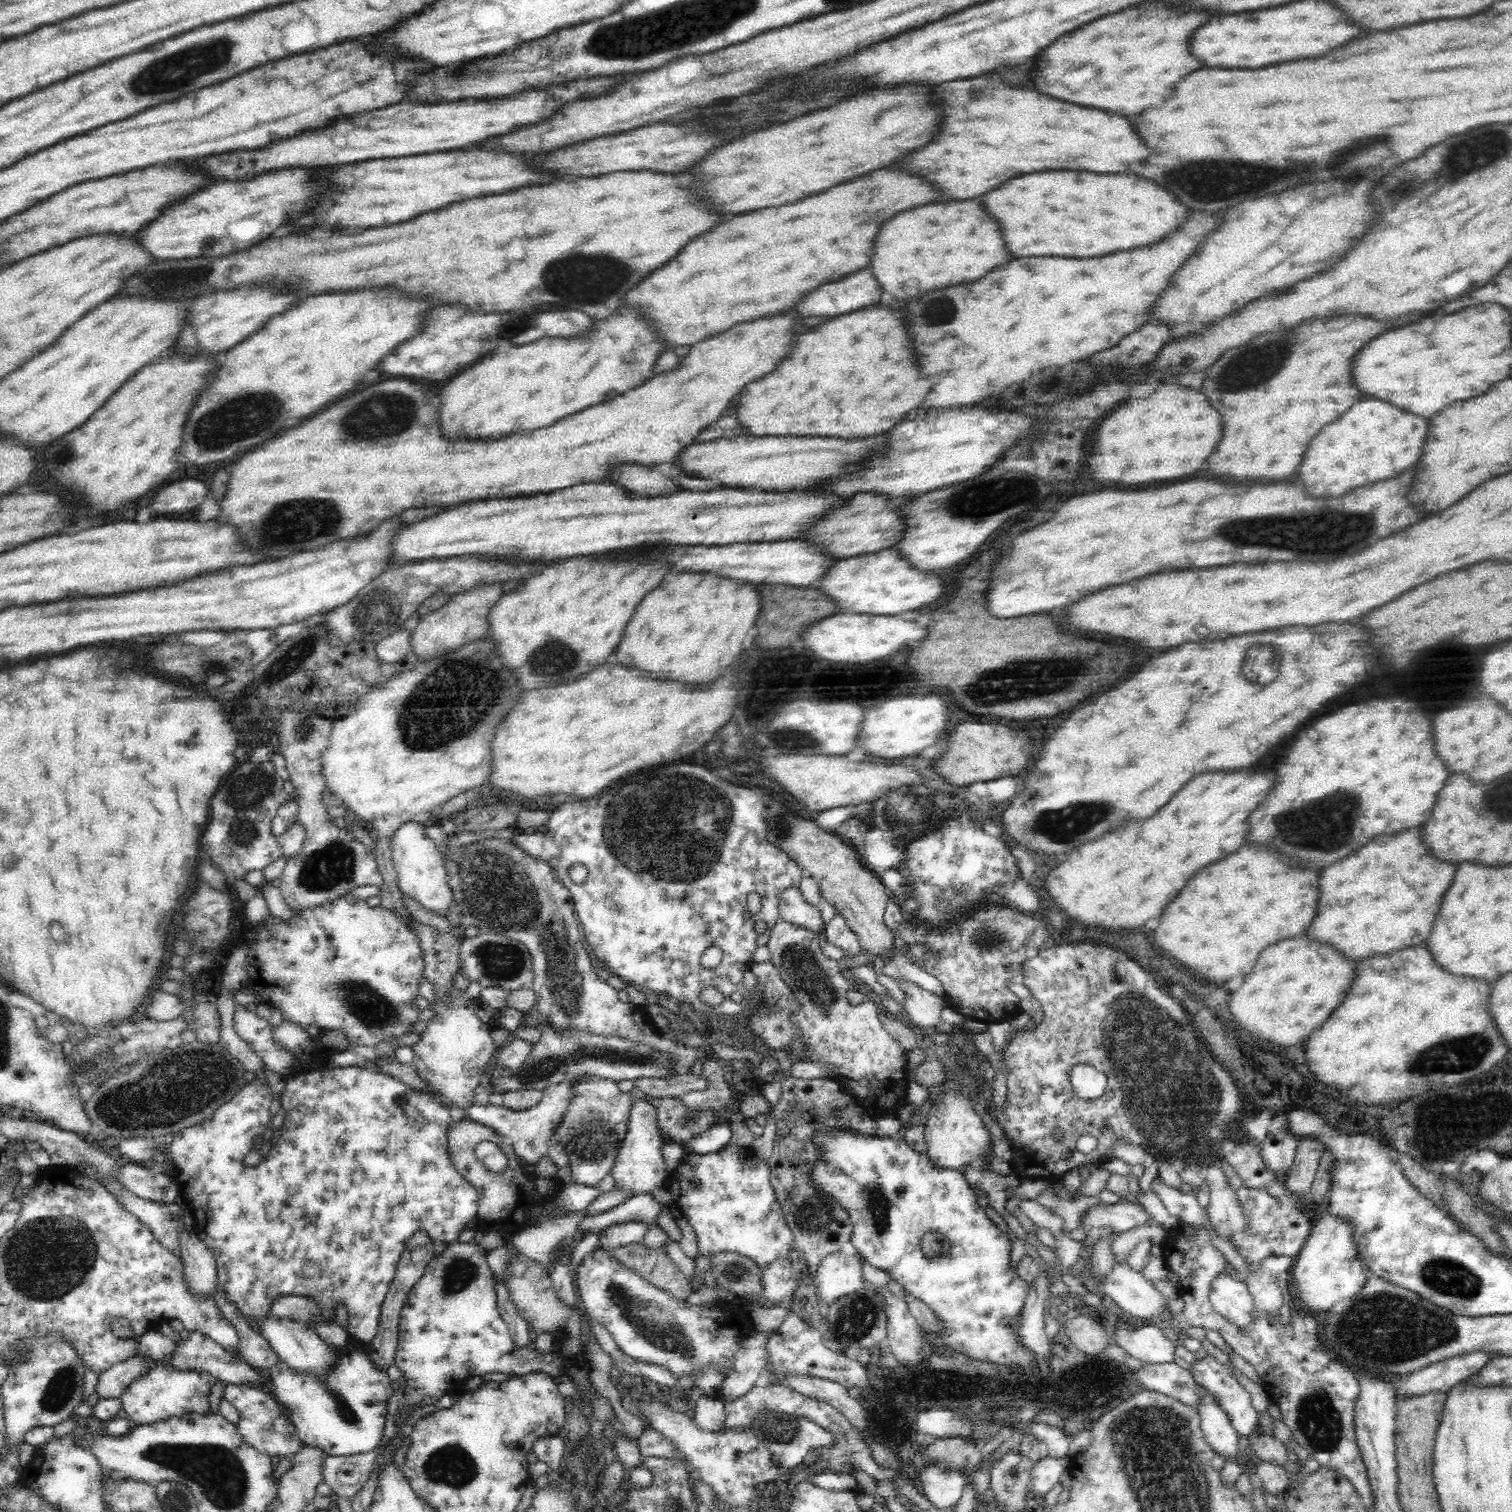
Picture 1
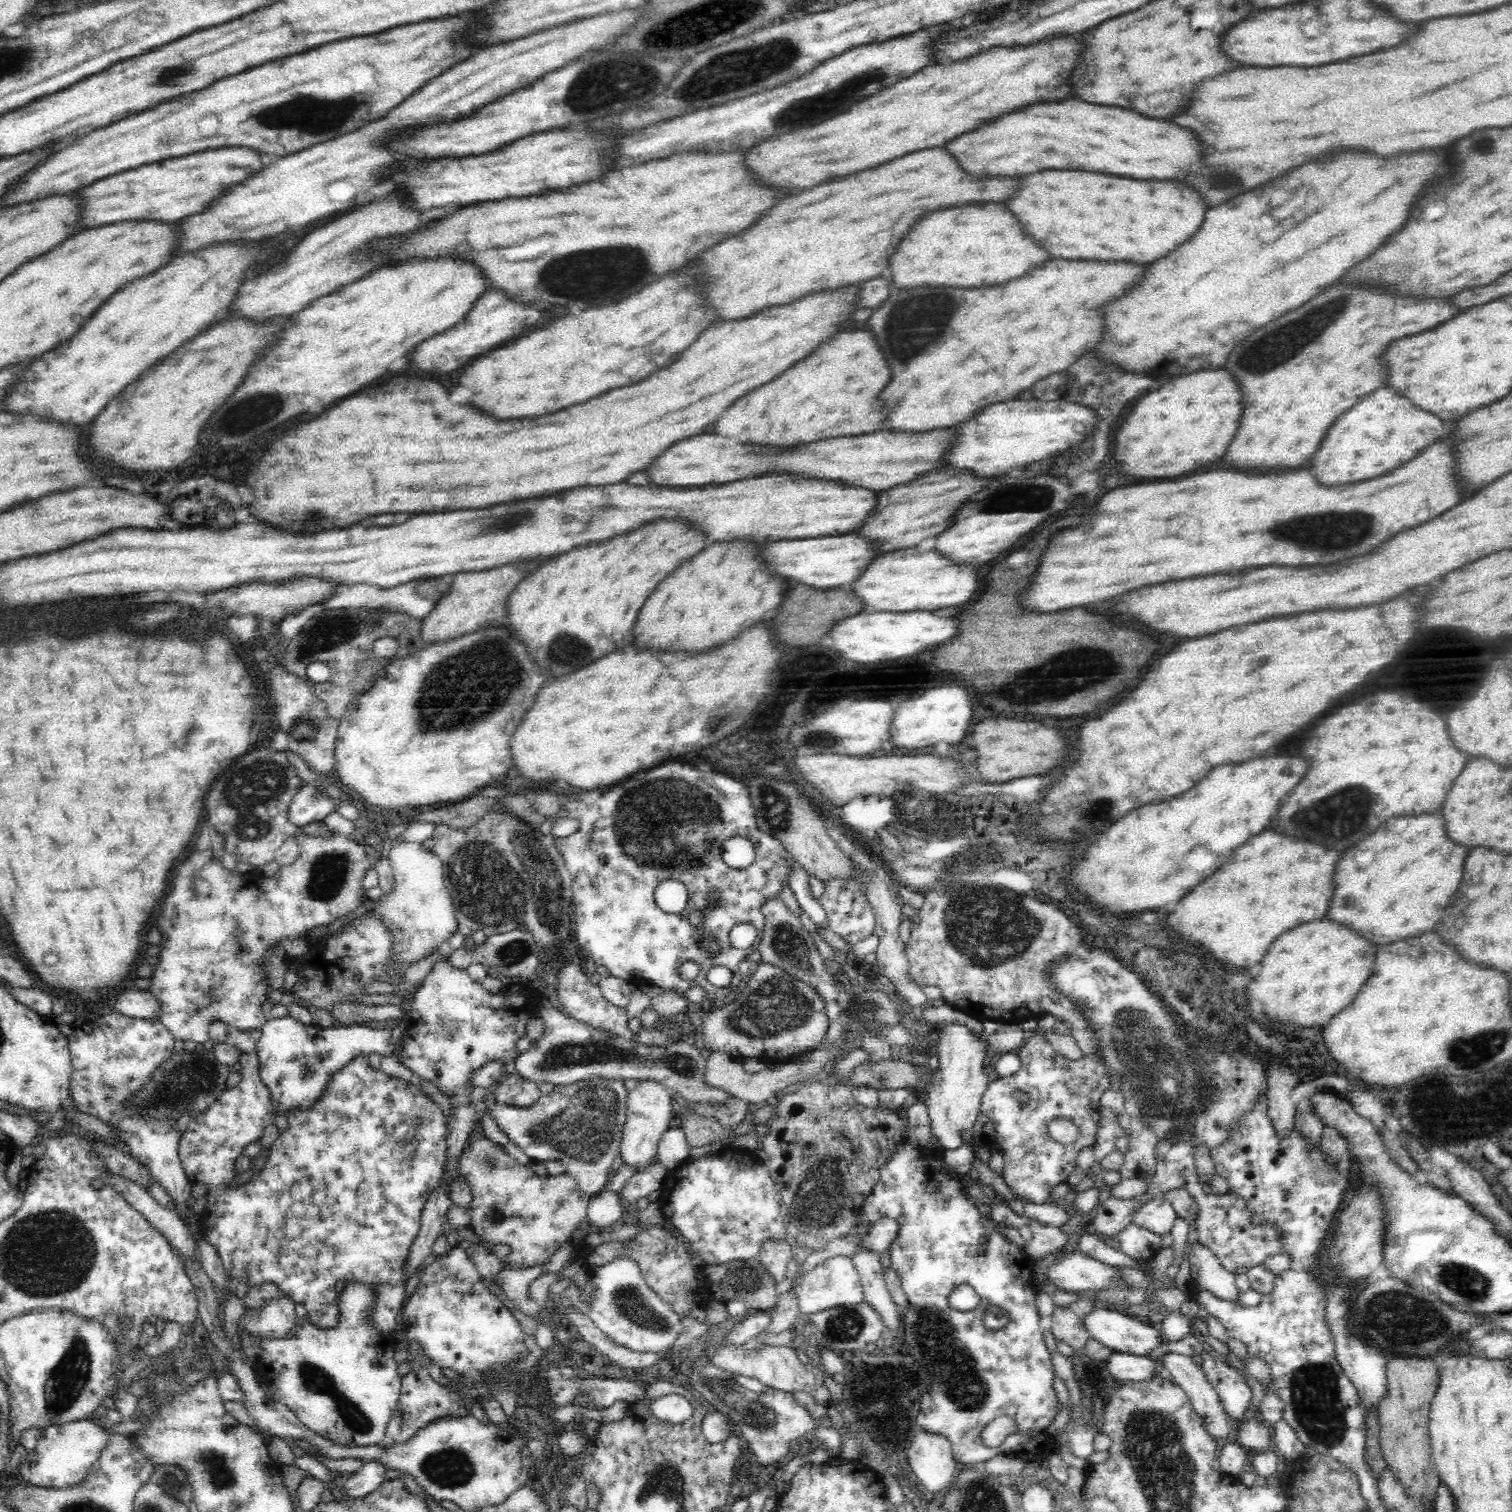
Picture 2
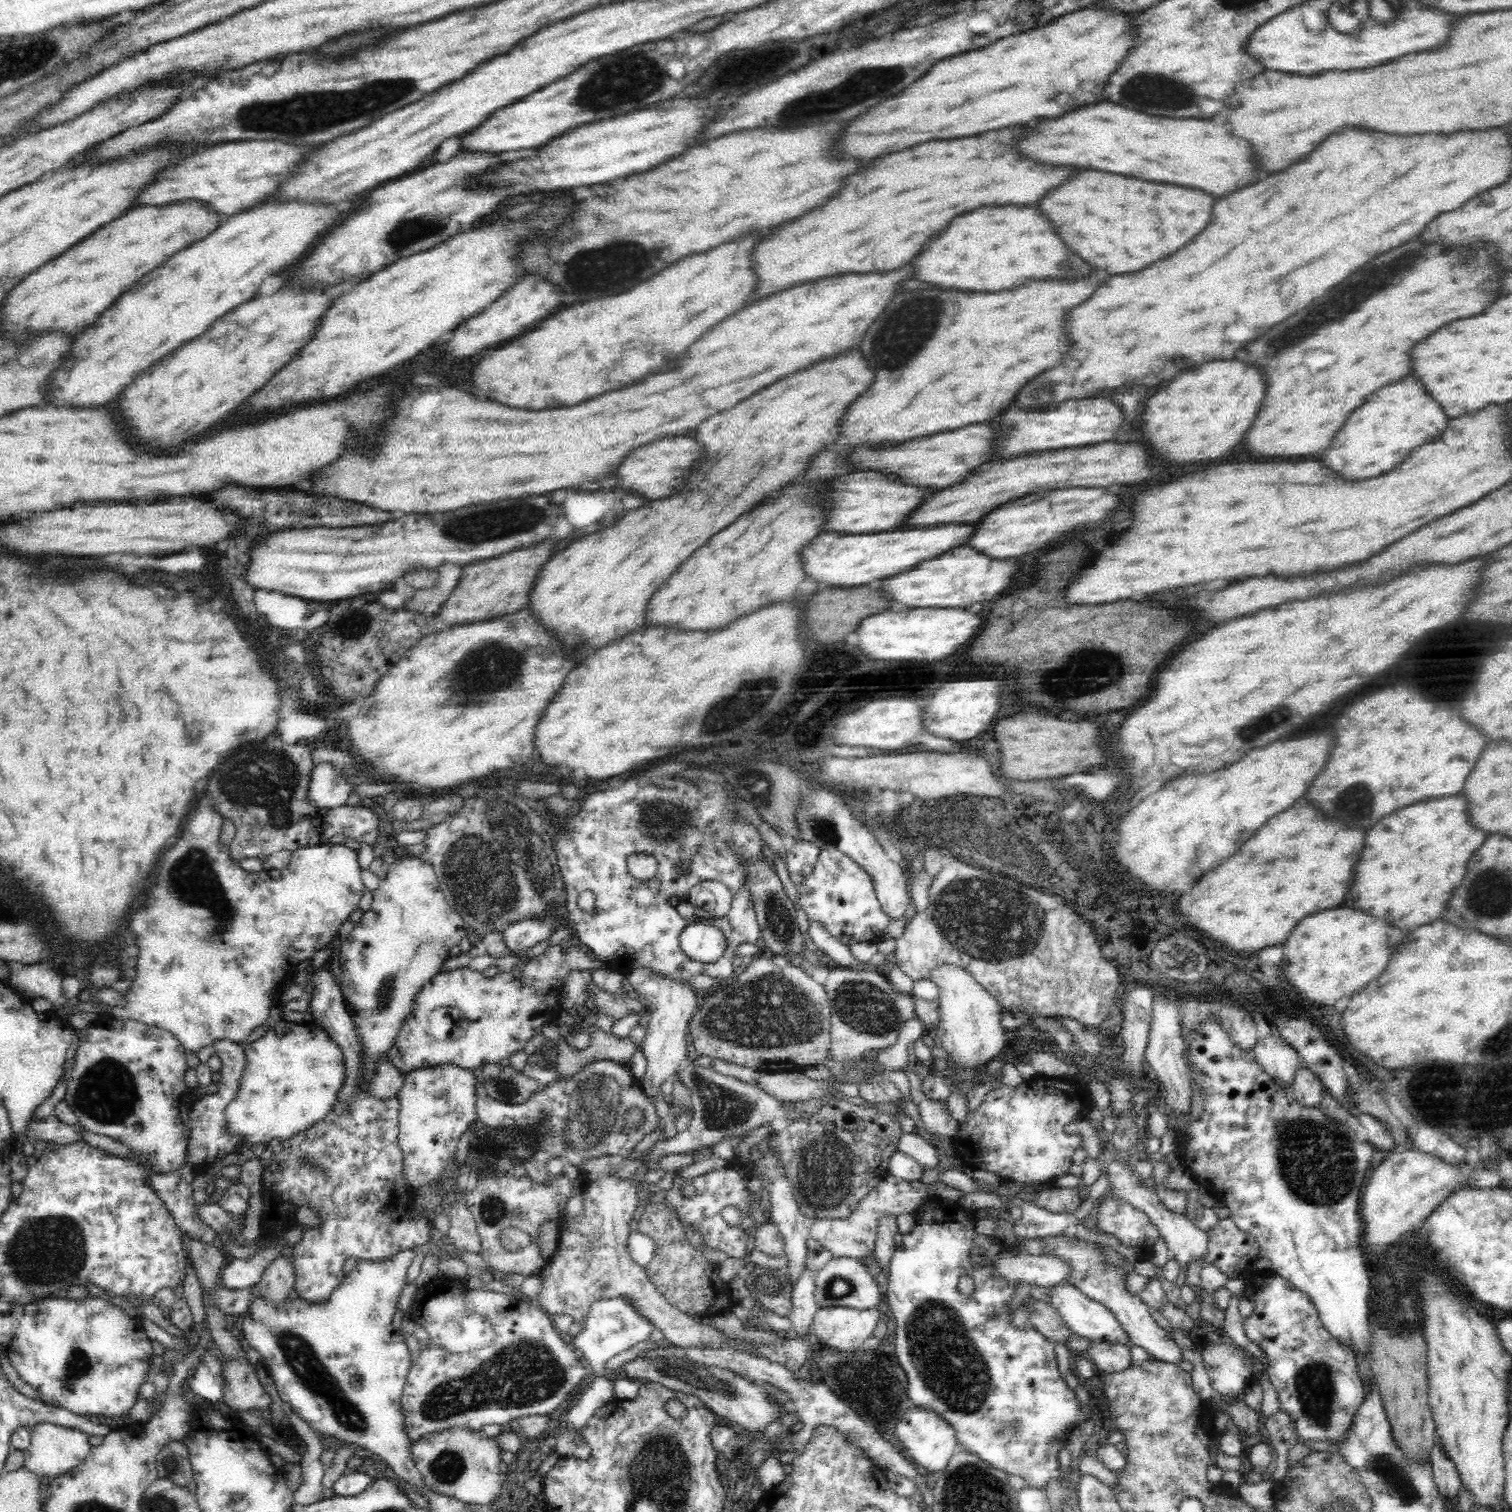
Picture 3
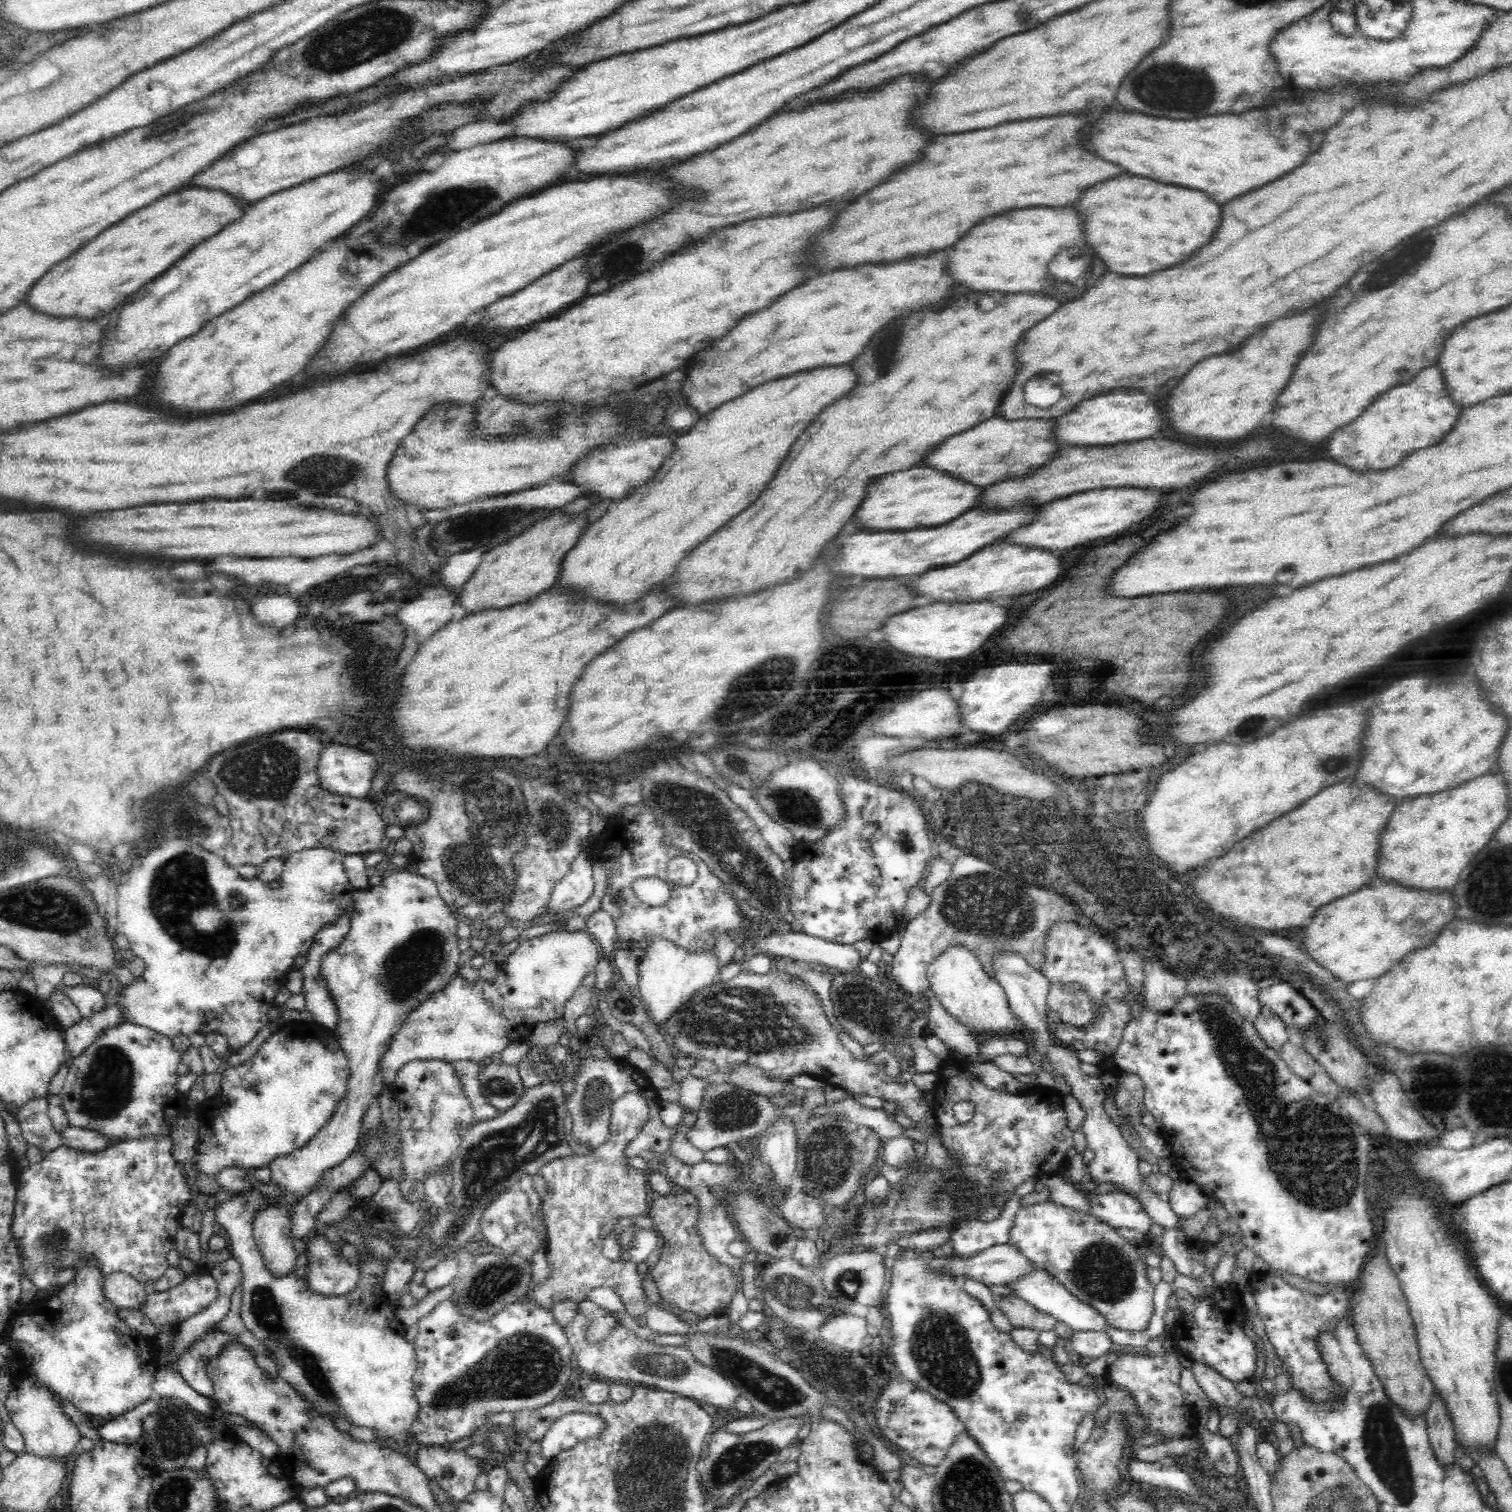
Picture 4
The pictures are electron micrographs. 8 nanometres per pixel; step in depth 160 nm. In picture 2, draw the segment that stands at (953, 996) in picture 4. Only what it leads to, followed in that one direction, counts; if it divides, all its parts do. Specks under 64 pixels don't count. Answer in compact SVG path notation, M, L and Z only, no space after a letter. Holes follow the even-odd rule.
M950 1024L940 1034L940 1044L935 1045L939 1056L939 1066L925 1086L924 1103L930 1121L930 1136L935 1137L945 1151L956 1151L964 1145L962 1132L968 1132L975 1124L981 1110L982 1094L992 1080L982 1072L986 1043L982 1038L972 1038L966 1026Z

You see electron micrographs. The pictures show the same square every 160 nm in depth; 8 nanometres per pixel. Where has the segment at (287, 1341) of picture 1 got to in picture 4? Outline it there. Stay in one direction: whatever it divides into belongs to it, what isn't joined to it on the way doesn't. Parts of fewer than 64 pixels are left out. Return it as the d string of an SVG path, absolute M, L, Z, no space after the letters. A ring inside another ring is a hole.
M396 871L384 874L379 885L366 889L353 890L354 910L351 912L349 931L343 937L342 944L335 950L328 950L322 958L320 974L326 981L327 990L331 994L339 1014L339 1021L334 1036L341 1044L349 1061L350 1078L345 1098L337 1105L329 1122L309 1140L303 1148L287 1156L275 1159L268 1167L272 1171L272 1184L278 1184L288 1190L286 1198L272 1200L262 1210L253 1224L253 1236L265 1264L271 1273L281 1277L296 1270L296 1251L291 1236L291 1217L287 1210L281 1210L274 1204L298 1203L303 1197L315 1190L323 1178L323 1172L339 1165L351 1156L356 1148L356 1140L363 1130L363 1118L370 1105L382 1092L385 1084L380 1074L379 1061L389 1047L391 1038L400 1030L406 1016L421 1002L428 999L434 991L444 988L456 974L460 949L458 949L459 919L450 910L441 897L437 884L418 873Z

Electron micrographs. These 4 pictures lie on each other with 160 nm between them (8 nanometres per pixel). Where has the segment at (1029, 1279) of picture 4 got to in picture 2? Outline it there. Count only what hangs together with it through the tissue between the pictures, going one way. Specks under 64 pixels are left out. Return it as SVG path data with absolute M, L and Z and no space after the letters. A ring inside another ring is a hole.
M1101 1305L1101 1308L1090 1312L1090 1314L1082 1315L1083 1324L1086 1330L1090 1333L1092 1339L1104 1344L1108 1348L1116 1352L1130 1353L1133 1355L1150 1356L1154 1355L1158 1346L1166 1342L1166 1338L1162 1333L1160 1326L1152 1325L1148 1322L1143 1322L1136 1316L1131 1316L1122 1312L1120 1309L1106 1308Z

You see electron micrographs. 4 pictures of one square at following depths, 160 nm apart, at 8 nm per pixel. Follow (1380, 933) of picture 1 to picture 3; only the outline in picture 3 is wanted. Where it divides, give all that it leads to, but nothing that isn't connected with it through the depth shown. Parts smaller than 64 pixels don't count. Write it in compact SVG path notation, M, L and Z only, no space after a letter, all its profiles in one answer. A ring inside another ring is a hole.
M1452 795L1431 801L1420 801L1399 809L1380 820L1366 836L1366 850L1353 866L1353 886L1348 890L1341 904L1358 904L1382 920L1390 920L1394 928L1406 928L1438 920L1458 884L1466 874L1467 860L1484 842L1484 832L1477 829L1469 820L1469 804L1464 796Z

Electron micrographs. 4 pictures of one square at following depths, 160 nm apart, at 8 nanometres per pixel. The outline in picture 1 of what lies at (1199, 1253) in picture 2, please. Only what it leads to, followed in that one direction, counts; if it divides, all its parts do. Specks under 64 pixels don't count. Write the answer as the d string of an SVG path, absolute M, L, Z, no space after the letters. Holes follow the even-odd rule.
M1219 1273L1210 1283L1209 1302L1214 1311L1242 1329L1251 1323L1250 1313L1254 1312L1255 1305L1244 1280L1235 1279L1229 1273Z

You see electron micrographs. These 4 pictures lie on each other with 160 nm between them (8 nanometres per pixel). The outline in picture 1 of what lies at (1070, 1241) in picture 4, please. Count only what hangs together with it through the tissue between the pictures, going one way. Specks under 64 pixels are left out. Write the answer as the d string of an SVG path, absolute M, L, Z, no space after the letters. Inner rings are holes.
M1200 1388L1201 1401L1197 1408L1201 1418L1201 1429L1204 1431L1206 1443L1213 1448L1218 1455L1227 1459L1237 1459L1239 1456L1239 1444L1237 1432L1230 1424L1228 1415L1220 1408L1204 1389Z

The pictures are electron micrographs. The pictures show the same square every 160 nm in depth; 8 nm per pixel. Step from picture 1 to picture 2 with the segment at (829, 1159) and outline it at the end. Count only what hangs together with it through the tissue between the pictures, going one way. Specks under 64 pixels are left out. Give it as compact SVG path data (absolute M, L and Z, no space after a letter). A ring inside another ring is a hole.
M907 1139L897 1144L894 1155L888 1160L888 1163L882 1167L878 1183L873 1187L871 1196L868 1196L867 1200L861 1205L861 1212L855 1219L855 1225L858 1225L859 1222L869 1222L870 1228L880 1219L885 1218L894 1219L894 1221L898 1223L899 1232L890 1244L886 1254L890 1257L890 1268L896 1271L902 1283L904 1295L907 1297L908 1305L905 1306L906 1309L903 1312L904 1340L906 1340L906 1346L908 1346L910 1354L912 1354L914 1358L918 1358L926 1368L930 1368L930 1370L936 1374L936 1378L938 1378L938 1380L936 1380L936 1386L931 1388L931 1391L927 1395L923 1396L922 1404L920 1404L920 1412L918 1412L918 1426L925 1429L926 1432L937 1433L939 1436L944 1436L950 1442L950 1452L953 1453L954 1460L958 1462L958 1464L969 1465L974 1464L974 1462L982 1464L982 1462L990 1460L992 1456L998 1456L998 1454L1004 1454L1004 1456L1006 1456L1006 1454L1014 1454L1014 1452L1026 1452L1026 1454L1018 1454L1018 1456L1021 1456L1023 1460L1034 1460L1037 1463L1040 1458L1048 1457L1049 1454L1054 1453L1056 1448L1056 1443L1051 1441L1048 1431L1046 1430L1048 1430L1050 1422L1054 1420L1058 1402L1056 1402L1056 1393L1054 1393L1054 1389L1052 1389L1055 1372L1052 1366L1051 1355L1046 1347L1042 1330L1040 1330L1040 1326L1038 1325L1039 1313L1036 1307L1035 1290L1032 1288L1032 1282L1034 1280L1031 1262L1023 1249L1013 1244L1003 1232L997 1230L997 1224L991 1217L980 1213L975 1203L977 1200L975 1200L972 1195L964 1193L962 1184L952 1177L953 1170L949 1168L945 1160L938 1160L938 1158L934 1158L934 1156L930 1156L930 1154L924 1154L924 1152L926 1152L926 1148L917 1150ZM982 1239L986 1239L986 1242L983 1244ZM962 1283L969 1284L980 1298L979 1306L972 1311L954 1311L949 1306L949 1298L950 1294L952 1294L952 1290L956 1290L956 1286L962 1286ZM990 1306L999 1307L1008 1318L1007 1324L998 1330L992 1330L984 1325L984 1315ZM1004 1415L1009 1416L1016 1422L1017 1430L1012 1432L1012 1434L1008 1434L1004 1442L997 1448L984 1446L982 1431L990 1422ZM1028 1432L1032 1434L1032 1438L1026 1436ZM1032 1440L1034 1440L1035 1444L1032 1444Z

